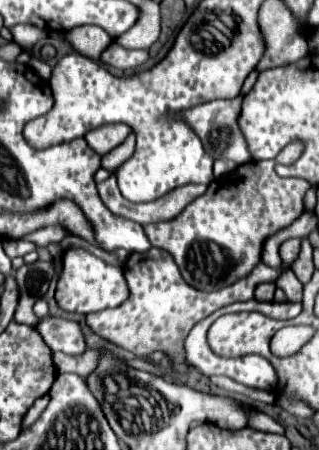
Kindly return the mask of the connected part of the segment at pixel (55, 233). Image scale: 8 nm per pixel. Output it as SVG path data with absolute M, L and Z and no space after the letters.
M44 227L44 229L38 229L38 231L30 233L30 235L26 235L24 239L34 241L36 247L44 247L44 245L48 245L52 241L62 241L64 237L66 237L66 231L62 227Z

